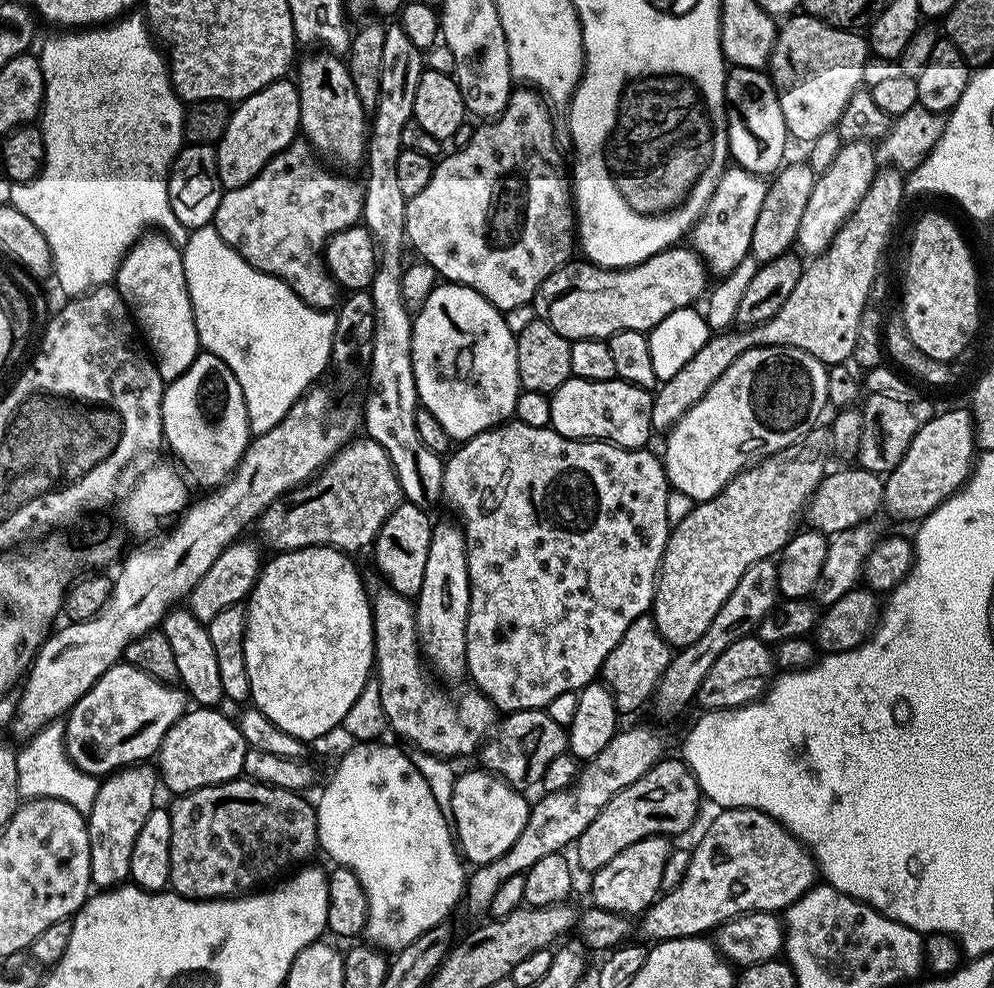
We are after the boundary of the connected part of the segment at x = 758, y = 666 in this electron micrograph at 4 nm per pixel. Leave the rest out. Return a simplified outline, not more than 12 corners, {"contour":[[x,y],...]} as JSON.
{"contour":[[759,636],[726,646],[695,703],[745,708],[768,691],[774,652]]}

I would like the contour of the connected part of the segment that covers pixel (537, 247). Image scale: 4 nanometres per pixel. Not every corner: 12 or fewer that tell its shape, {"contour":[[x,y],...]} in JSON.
{"contour":[[517,87],[408,197],[407,243],[503,313],[568,263],[570,172]]}

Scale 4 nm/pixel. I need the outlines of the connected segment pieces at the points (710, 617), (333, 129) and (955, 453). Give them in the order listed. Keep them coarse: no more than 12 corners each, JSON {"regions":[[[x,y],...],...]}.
{"regions":[[[829,429],[739,472],[669,531],[650,615],[698,642],[824,481]],[[323,50],[294,68],[300,132],[333,169],[361,167],[354,78]],[[967,407],[937,411],[883,477],[883,511],[919,522],[972,474]]]}

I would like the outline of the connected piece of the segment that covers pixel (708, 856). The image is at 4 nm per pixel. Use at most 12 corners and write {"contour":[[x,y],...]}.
{"contour":[[715,813],[638,936],[704,936],[779,913],[818,880],[770,814]]}

